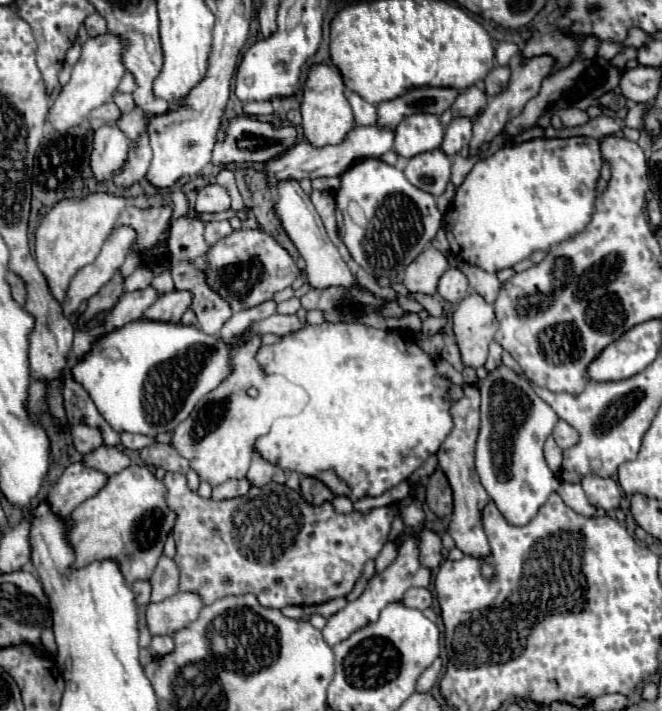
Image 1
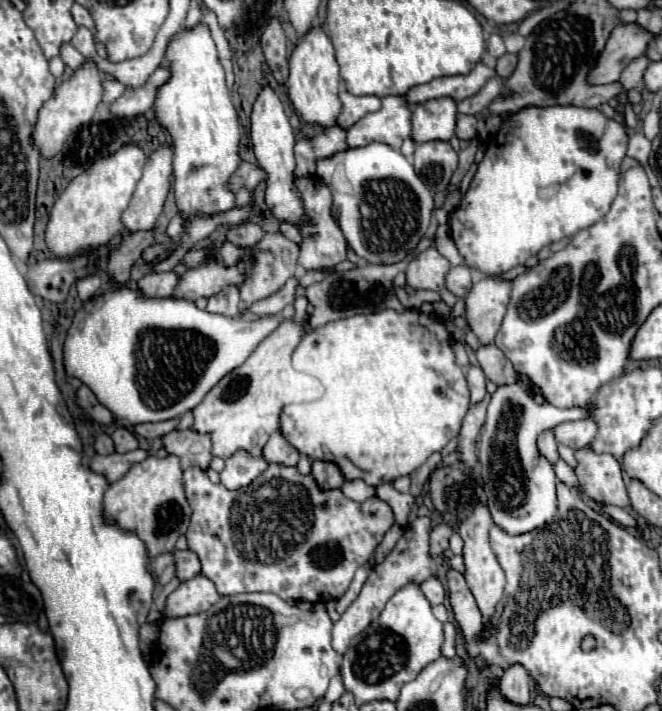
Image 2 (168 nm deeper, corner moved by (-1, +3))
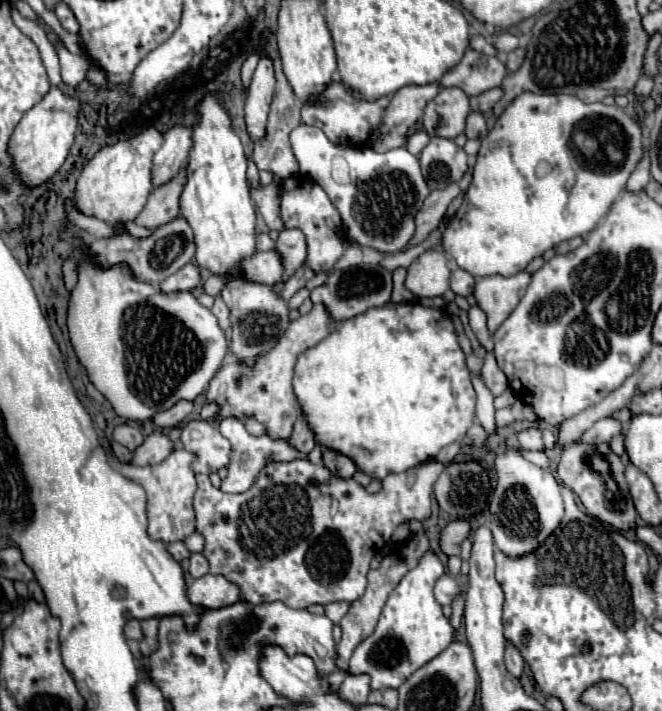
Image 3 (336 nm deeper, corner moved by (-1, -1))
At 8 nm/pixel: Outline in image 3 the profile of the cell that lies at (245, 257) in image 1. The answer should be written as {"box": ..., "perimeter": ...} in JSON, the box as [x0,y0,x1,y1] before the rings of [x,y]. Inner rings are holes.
{"box":[276,228,306,280],"perimeter":[[[284,228],[276,240],[276,250],[284,260],[284,280],[290,278],[296,268],[300,268],[306,260],[306,236],[298,228]]]}

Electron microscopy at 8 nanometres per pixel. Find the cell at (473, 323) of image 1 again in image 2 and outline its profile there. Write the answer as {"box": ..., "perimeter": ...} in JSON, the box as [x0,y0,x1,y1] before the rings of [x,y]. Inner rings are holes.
{"box":[466,278,510,346],"perimeter":[[[482,278],[466,294],[466,314],[470,330],[478,336],[480,346],[492,344],[494,336],[506,314],[506,304],[510,300],[510,282]]]}

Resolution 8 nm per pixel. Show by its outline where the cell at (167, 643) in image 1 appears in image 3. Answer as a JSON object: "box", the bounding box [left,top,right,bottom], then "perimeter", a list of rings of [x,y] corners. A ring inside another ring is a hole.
{"box":[124,620,142,640],"perimeter":[[[128,620],[128,622],[126,622],[126,628],[124,628],[124,636],[126,636],[128,640],[142,640],[140,622],[138,622],[138,620]]]}

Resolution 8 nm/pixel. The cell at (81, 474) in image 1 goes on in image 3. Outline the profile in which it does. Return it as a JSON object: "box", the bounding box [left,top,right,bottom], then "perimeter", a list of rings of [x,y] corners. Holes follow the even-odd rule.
{"box":[132,432,176,466],"perimeter":[[[152,432],[146,436],[142,446],[134,452],[132,464],[146,466],[146,464],[158,464],[170,456],[170,452],[176,450],[176,442],[168,438],[164,432]]]}

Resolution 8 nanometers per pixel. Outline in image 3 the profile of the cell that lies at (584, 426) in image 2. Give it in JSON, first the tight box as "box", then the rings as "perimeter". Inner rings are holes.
{"box":[582,418,624,444],"perimeter":[[[604,418],[598,420],[590,430],[584,432],[582,442],[586,444],[600,444],[600,442],[610,442],[614,436],[624,432],[624,424],[614,420],[614,418]]]}

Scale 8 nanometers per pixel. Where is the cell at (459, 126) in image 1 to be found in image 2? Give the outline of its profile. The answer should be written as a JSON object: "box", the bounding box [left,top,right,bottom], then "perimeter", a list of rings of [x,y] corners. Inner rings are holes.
{"box":[456,114,476,140],"perimeter":[[[460,114],[458,116],[458,122],[456,122],[456,136],[460,140],[470,140],[474,134],[476,134],[476,116],[466,116],[466,114]]]}

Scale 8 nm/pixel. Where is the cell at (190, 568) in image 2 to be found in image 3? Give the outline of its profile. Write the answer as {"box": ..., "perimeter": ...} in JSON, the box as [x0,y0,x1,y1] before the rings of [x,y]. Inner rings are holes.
{"box":[190,554,210,578],"perimeter":[[[192,554],[190,556],[190,576],[192,578],[204,576],[204,574],[208,574],[208,570],[210,570],[210,566],[208,566],[206,556],[202,556],[202,554]]]}

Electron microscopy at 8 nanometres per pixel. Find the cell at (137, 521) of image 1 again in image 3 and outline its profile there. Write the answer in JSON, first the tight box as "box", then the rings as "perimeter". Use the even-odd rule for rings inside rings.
{"box":[120,448,196,542],"perimeter":[[[176,448],[164,462],[160,464],[150,464],[150,466],[134,466],[134,464],[122,464],[120,472],[142,484],[148,496],[148,534],[154,540],[162,542],[176,542],[184,540],[196,530],[196,518],[194,518],[194,508],[192,508],[192,498],[196,492],[196,478],[190,468],[194,462],[194,454],[188,452],[186,448]]]}

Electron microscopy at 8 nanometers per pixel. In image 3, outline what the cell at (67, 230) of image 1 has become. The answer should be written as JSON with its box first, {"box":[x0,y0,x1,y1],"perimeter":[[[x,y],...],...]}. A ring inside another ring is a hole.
{"box":[76,128,162,222],"perimeter":[[[146,128],[130,140],[104,146],[84,166],[76,186],[76,204],[84,214],[96,216],[108,222],[130,222],[142,212],[148,194],[152,192],[152,158],[162,146],[162,132],[158,128]]]}

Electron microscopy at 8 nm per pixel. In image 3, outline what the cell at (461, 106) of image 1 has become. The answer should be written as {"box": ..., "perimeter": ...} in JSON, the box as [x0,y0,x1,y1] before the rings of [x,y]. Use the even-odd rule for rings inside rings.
{"box":[470,88,502,112],"perimeter":[[[492,88],[492,90],[486,90],[478,96],[472,96],[470,98],[470,104],[472,104],[472,110],[476,112],[490,112],[492,106],[502,98],[502,88]]]}

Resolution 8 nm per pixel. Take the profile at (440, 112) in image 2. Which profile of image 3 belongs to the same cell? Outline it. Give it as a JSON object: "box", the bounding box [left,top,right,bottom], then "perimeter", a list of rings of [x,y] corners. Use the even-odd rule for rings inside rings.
{"box":[424,88,470,138],"perimeter":[[[442,88],[440,94],[424,110],[424,130],[430,136],[456,138],[464,132],[468,114],[470,98],[466,92],[462,92],[462,88]]]}

